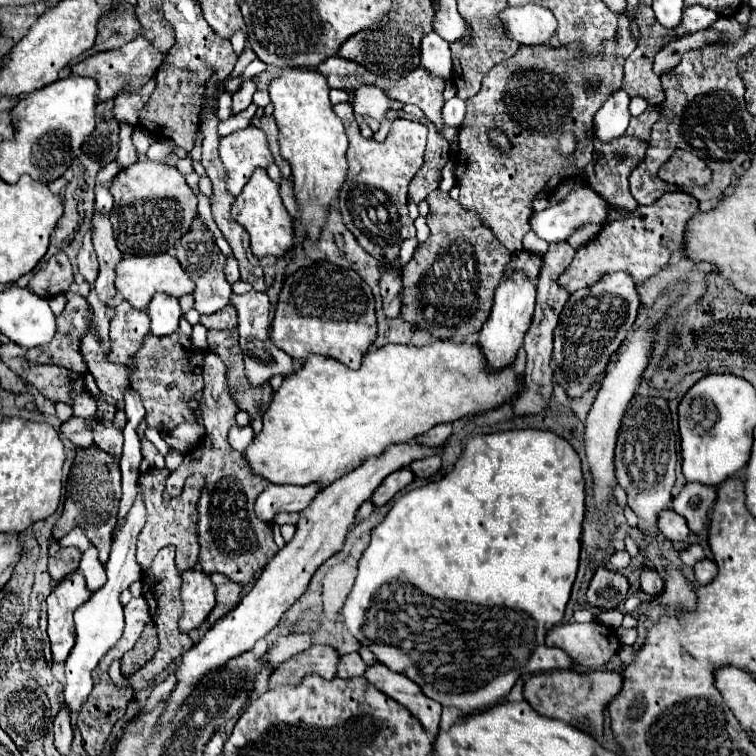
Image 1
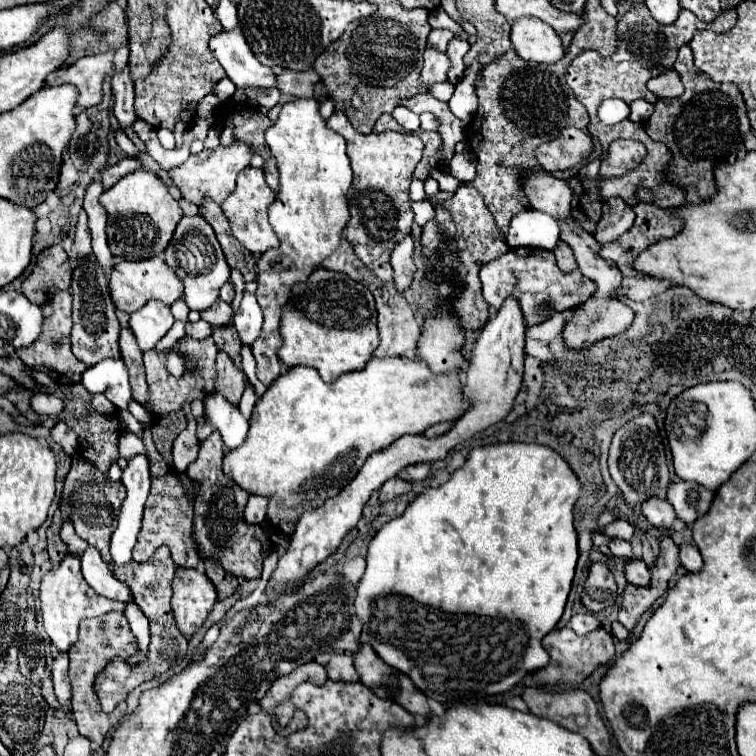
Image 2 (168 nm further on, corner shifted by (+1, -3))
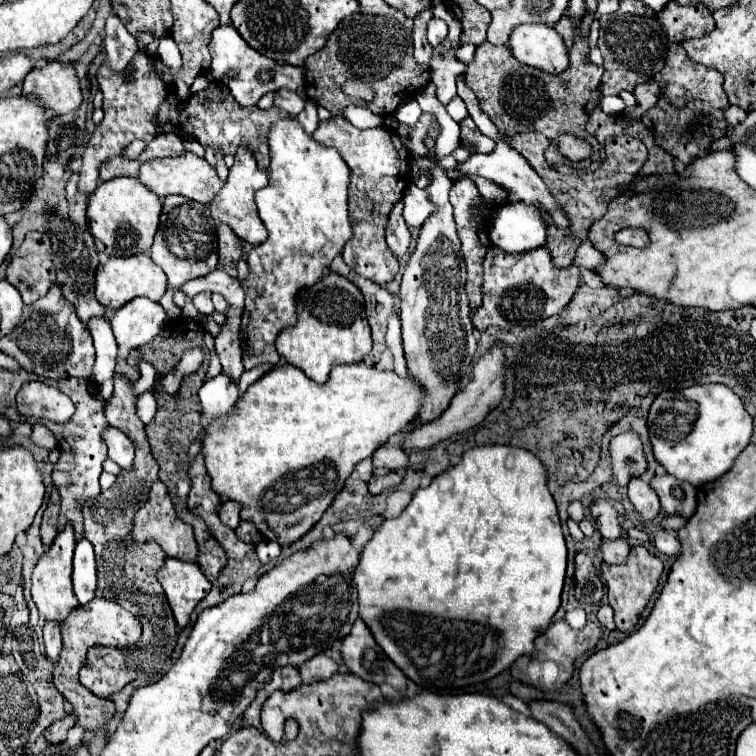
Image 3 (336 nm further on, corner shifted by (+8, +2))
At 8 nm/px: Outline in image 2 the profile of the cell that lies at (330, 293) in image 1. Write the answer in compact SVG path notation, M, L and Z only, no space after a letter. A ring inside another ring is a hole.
M314 270L306 282L298 282L282 308L280 320L282 348L280 360L286 366L306 364L320 372L324 382L334 382L340 374L360 370L378 348L376 308L370 290L344 272ZM322 282L322 298L320 298Z

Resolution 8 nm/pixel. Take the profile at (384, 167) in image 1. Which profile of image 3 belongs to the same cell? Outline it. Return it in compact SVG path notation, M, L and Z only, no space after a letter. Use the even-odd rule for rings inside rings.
M341 117L321 121L313 137L317 137L321 145L337 149L351 171L349 217L353 225L353 237L341 253L343 259L359 275L371 279L373 283L387 285L397 275L399 263L397 257L389 253L389 247L385 243L385 221L389 211L403 197L403 191L409 185L409 171L403 167L403 163L407 161L407 151L399 137L387 127L357 129Z

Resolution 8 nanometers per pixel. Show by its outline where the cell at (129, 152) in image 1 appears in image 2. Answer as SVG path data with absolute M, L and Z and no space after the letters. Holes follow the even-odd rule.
M128 68L122 70L122 74L116 74L112 78L112 88L114 88L114 116L120 124L120 128L132 126L138 118L134 114L134 84L128 74Z

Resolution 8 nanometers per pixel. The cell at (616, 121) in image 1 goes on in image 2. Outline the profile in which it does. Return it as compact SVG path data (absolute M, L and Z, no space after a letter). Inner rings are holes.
M608 98L598 108L598 118L604 126L620 124L622 120L628 118L628 114L630 114L628 104L624 100L618 100L618 98Z

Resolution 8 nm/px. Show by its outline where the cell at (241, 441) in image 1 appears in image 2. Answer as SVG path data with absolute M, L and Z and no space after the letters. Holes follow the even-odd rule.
M214 394L204 400L204 408L212 422L208 424L210 430L216 428L220 432L224 446L228 450L234 450L244 444L246 434L248 434L248 420L244 420L244 416L238 412L236 406L226 402L222 396Z

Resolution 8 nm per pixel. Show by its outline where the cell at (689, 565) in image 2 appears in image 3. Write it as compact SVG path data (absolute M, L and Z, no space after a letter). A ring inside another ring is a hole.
M657 529L657 533L653 535L655 539L655 547L665 553L665 555L679 555L681 553L681 543L677 539L677 535L673 531L665 531L665 529Z

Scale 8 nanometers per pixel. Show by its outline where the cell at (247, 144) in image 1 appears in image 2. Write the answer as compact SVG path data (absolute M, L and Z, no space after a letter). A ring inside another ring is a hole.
M234 140L230 146L218 146L214 150L202 150L196 156L190 156L182 166L170 170L170 178L180 188L182 196L194 204L200 204L204 198L212 198L218 204L222 204L230 192L236 186L236 176L250 166L250 160L254 156L254 148L250 144L244 144L242 140Z

